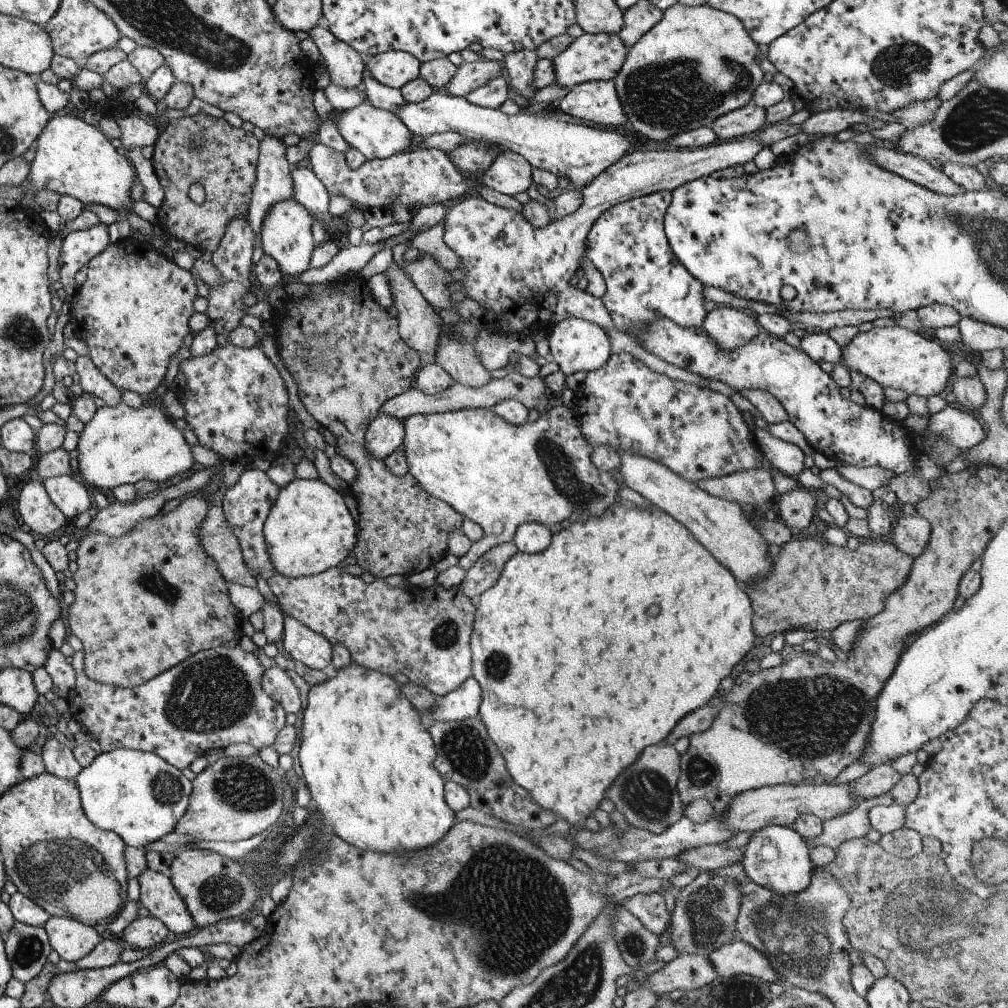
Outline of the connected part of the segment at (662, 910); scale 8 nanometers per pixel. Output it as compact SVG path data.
M657 892L634 894L624 899L621 906L655 935L661 934L669 927L670 913L665 907L663 896Z

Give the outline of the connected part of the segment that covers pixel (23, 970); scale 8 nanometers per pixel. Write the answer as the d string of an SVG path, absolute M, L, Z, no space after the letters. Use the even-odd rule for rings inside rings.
M14 920L11 930L3 939L5 956L13 978L22 984L35 978L52 950L45 930Z

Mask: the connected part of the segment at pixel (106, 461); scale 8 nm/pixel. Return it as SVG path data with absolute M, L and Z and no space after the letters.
M121 402L114 407L104 405L96 408L93 418L79 432L75 446L78 454L74 456L77 461L76 476L91 490L113 490L124 484L132 485L137 480L155 480L157 483L169 480L177 474L185 474L193 466L192 447L185 442L182 430L177 430L173 423L173 418L167 415L163 407L153 405L141 405L135 410Z

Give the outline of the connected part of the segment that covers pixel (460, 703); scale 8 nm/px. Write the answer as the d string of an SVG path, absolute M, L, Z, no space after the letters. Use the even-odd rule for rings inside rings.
M469 675L469 678L466 678L457 690L445 696L436 695L435 706L431 708L429 714L420 715L421 722L464 721L477 716L479 704L481 704L481 688L477 680Z

